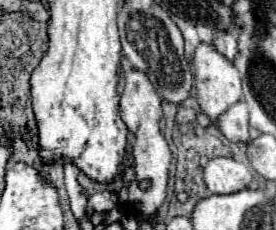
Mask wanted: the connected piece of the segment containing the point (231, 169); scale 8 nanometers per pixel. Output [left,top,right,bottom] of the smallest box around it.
[205,157,253,193]

